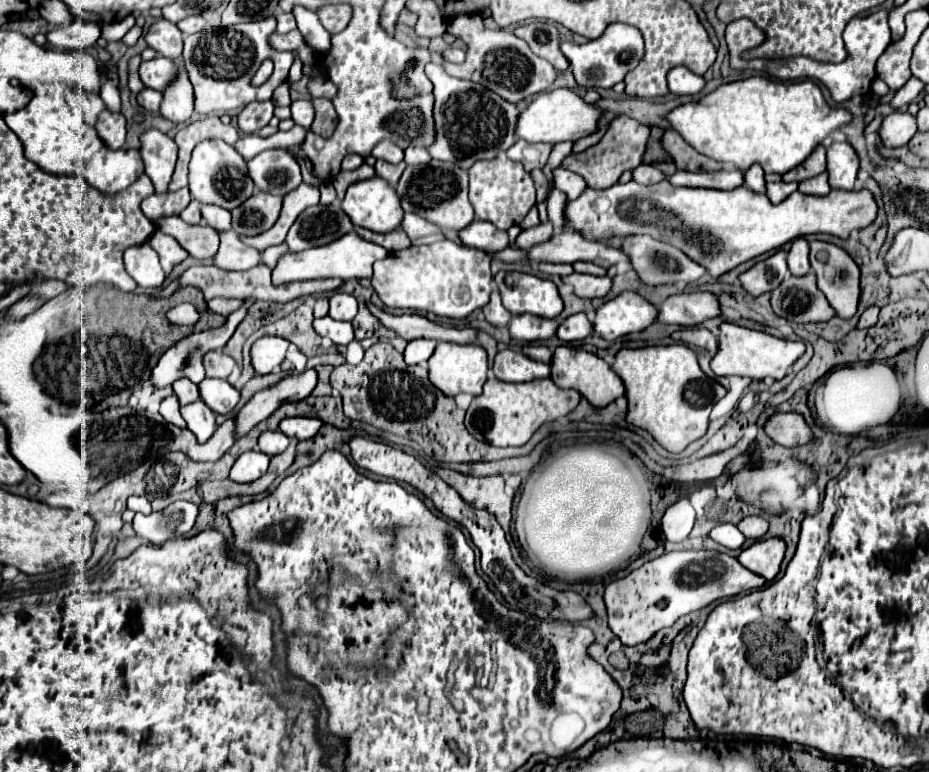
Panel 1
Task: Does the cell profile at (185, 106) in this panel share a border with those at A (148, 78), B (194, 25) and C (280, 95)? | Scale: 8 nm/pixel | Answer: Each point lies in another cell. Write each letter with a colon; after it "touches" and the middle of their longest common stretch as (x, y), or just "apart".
A: touches (172, 82)
B: apart
C: apart

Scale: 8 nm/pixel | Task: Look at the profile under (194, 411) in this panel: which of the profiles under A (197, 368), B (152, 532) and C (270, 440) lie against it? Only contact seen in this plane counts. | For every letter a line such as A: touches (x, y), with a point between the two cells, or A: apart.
A: apart
B: apart
C: apart

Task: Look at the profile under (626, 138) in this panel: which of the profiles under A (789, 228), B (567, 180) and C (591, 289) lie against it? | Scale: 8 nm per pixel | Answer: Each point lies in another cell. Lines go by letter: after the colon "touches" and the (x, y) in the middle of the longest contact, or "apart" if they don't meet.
A: touches (602, 188)
B: touches (576, 173)
C: apart

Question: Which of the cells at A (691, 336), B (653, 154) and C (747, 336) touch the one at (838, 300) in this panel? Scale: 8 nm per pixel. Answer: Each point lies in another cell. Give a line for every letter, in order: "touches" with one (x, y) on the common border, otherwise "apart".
A: apart
B: apart
C: apart

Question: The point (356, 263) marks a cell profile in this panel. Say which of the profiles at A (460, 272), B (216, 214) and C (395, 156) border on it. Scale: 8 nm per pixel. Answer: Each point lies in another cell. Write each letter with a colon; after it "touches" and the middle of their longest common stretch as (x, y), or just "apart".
A: touches (375, 262)
B: apart
C: apart

